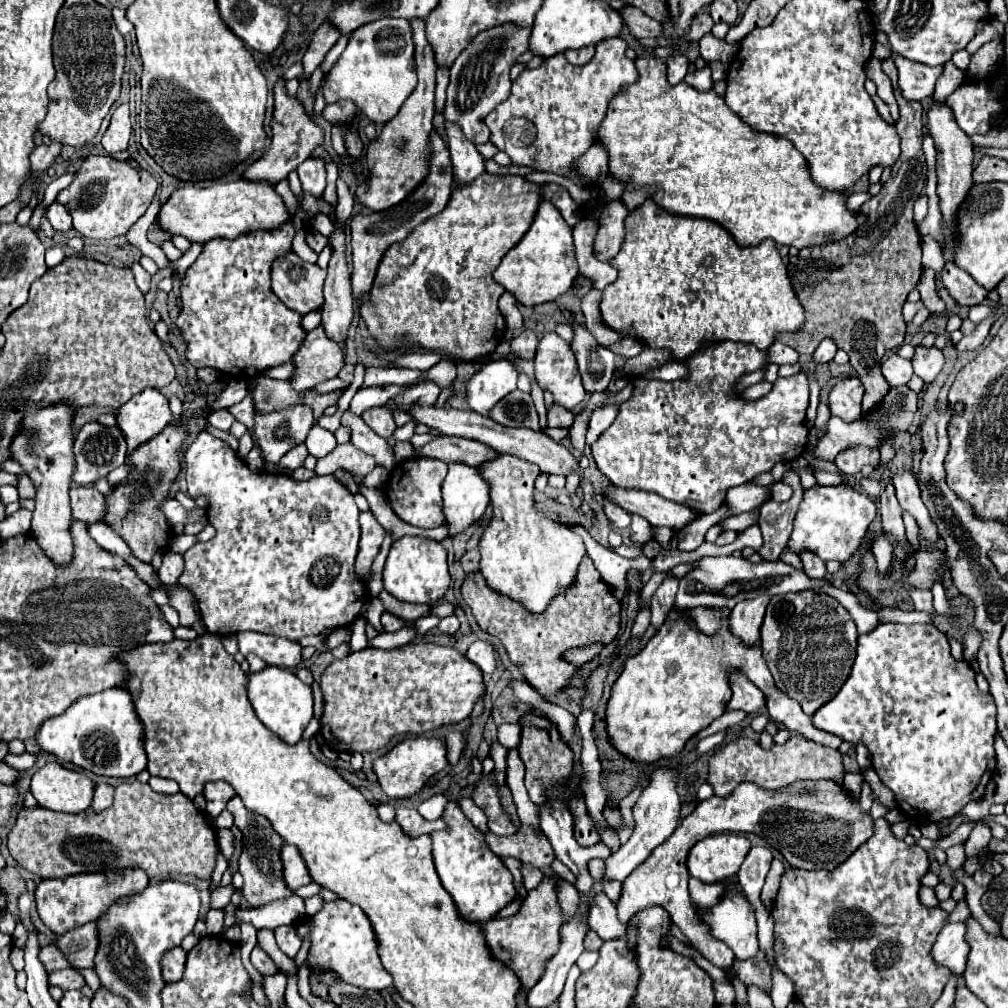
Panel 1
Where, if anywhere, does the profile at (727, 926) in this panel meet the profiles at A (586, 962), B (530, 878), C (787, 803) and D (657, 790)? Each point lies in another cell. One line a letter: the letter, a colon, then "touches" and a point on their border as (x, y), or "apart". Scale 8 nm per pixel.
A: apart
B: apart
C: touches (713, 936)
D: apart

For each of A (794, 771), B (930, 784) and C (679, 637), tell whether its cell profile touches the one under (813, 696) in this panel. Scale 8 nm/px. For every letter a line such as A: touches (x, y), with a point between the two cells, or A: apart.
A: apart
B: touches (844, 681)
C: touches (778, 687)

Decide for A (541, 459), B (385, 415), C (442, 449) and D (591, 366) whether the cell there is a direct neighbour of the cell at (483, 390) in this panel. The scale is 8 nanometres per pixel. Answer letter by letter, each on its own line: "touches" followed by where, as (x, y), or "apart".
A: touches (479, 414)
B: apart
C: apart
D: apart

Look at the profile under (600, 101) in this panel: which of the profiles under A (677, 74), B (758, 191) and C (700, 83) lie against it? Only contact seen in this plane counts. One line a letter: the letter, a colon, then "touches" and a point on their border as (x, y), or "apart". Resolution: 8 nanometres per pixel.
A: apart
B: touches (614, 97)
C: apart

